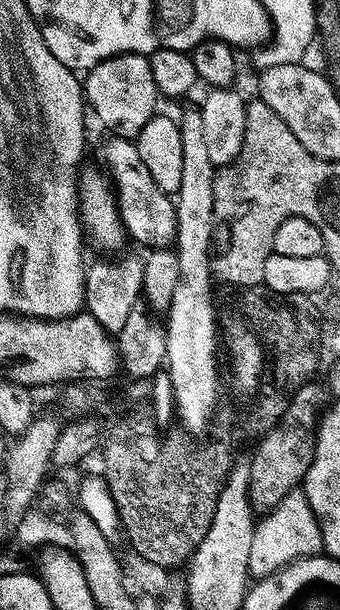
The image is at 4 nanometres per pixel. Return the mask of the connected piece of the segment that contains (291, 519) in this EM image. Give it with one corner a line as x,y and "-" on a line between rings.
303,491
286,494
286,498
282,498
282,502
278,502
278,506
271,508
261,520
264,521
261,524
259,521
252,529
249,577
272,576
295,560
305,560
307,556
318,556
324,552
320,524
316,521
314,510
310,510
310,502

